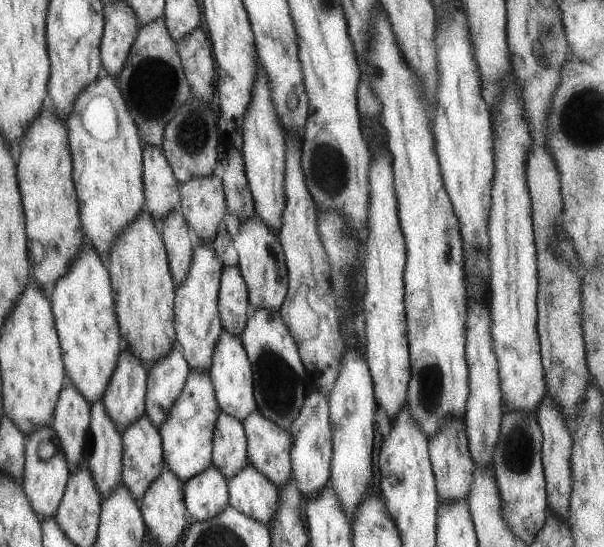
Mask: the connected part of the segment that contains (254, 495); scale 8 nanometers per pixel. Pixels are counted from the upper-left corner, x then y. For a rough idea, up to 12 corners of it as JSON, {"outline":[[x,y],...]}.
{"outline":[[249,462],[226,479],[228,505],[268,524],[278,489]]}

